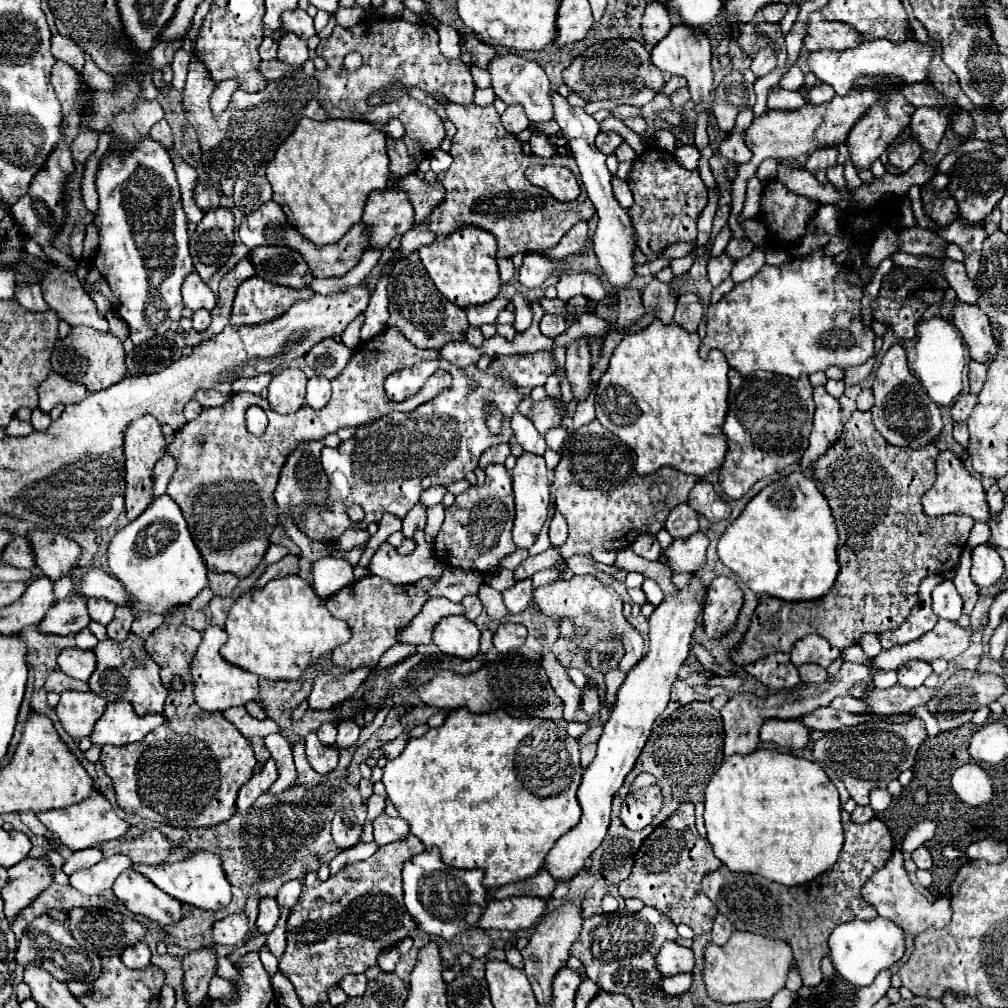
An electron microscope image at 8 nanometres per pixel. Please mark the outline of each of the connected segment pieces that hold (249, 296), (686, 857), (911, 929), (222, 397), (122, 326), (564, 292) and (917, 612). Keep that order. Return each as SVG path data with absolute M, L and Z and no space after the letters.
M252 276L246 282L242 282L236 292L230 324L242 326L242 324L262 324L274 320L276 316L282 316L282 312L286 312L296 300L300 298L304 300L308 296L312 296L310 288L294 290Z
M682 804L660 828L648 836L636 854L632 876L618 888L622 898L638 898L644 902L644 906L652 906L668 916L674 924L686 924L696 936L702 936L712 930L718 910L702 892L700 882L706 874L718 870L722 862L714 856L710 842L700 838L694 820L694 804Z
M894 850L890 860L878 870L874 872L872 880L868 880L868 884L864 884L864 888L860 890L862 898L874 906L874 910L878 912L878 916L892 920L894 924L898 924L900 928L904 928L906 934L920 934L928 928L946 928L952 916L950 910L950 900L946 896L942 896L936 902L928 902L910 882L908 872L904 870L904 860L902 860L902 852Z
M200 390L200 392L196 394L196 400L198 400L202 406L210 408L210 406L220 406L220 404L228 402L230 396L228 396L228 394L222 394L222 392L216 392L216 390Z
M108 312L105 316L109 324L109 332L114 334L116 338L124 342L129 337L129 329L122 319L112 320L112 312Z
M562 272L558 280L558 298L562 302L570 300L576 294L586 294L590 300L600 302L606 298L606 290L600 284L600 278L588 272Z
M932 575L924 578L919 586L918 604L912 608L908 618L896 630L887 631L878 636L882 648L906 644L920 638L923 634L933 629L938 616L932 609L931 591L943 581L941 575Z

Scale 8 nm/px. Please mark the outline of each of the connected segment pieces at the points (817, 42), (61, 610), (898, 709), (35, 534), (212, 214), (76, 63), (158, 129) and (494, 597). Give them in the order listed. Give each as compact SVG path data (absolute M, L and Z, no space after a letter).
M806 18L806 36L802 38L802 44L812 52L820 48L832 48L832 50L846 50L856 48L860 44L860 38L848 24L840 22L816 22L808 26Z
M68 596L62 602L56 602L38 624L40 632L46 636L68 636L84 630L90 624L86 610L86 600L80 596Z
M896 684L888 690L874 688L864 702L872 708L872 714L892 716L892 714L906 714L918 706L926 706L934 696L936 696L934 688L920 686L916 690L908 690Z
M30 530L26 536L34 552L36 566L50 580L58 580L78 566L80 546L74 540L42 530Z
M228 208L208 210L190 234L190 256L194 268L208 282L228 260L234 244L234 214Z
M52 36L52 56L68 66L72 66L80 76L82 76L82 66L84 66L84 52L80 52L80 48L76 48L76 44L72 44L72 40L68 40L66 36Z
M160 120L160 122L150 130L150 136L152 136L152 140L156 138L156 142L164 144L164 148L170 148L172 142L174 142L174 138L172 138L172 130L170 130L170 126L168 126L166 120Z
M484 584L480 588L480 592L478 592L478 598L480 598L484 610L490 614L490 618L504 618L506 616L502 594L498 590L494 590L488 584Z

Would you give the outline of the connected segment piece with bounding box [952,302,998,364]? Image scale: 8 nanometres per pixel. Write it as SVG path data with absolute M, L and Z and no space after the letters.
M958 302L954 308L954 326L962 332L970 358L982 364L990 364L998 354L998 344L992 338L988 316L978 308Z

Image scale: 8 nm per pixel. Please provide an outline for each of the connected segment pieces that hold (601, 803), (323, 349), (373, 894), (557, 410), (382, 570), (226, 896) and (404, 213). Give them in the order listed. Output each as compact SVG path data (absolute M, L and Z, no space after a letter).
M692 576L686 588L678 590L672 596L664 596L664 602L648 618L650 622L648 654L628 672L628 678L624 680L618 692L616 708L612 710L608 722L604 724L604 734L598 740L598 752L592 764L586 768L582 784L578 788L578 804L582 808L582 820L576 828L572 828L572 832L564 834L554 844L554 848L548 852L544 860L544 868L552 874L552 878L572 880L584 868L590 854L604 840L610 824L610 802L624 784L626 774L634 768L634 762L638 760L652 732L654 720L666 710L670 702L670 688L678 678L678 672L688 656L690 638L704 602L706 588L698 576Z
M328 338L328 340L322 340L318 346L314 346L306 354L306 364L316 374L332 378L332 376L340 374L340 370L346 366L350 356L352 356L350 348L346 348L342 342L338 342L334 338Z
M410 834L404 840L380 846L374 856L364 862L356 862L342 868L336 876L330 876L326 882L320 882L316 886L304 886L302 896L288 918L286 952L280 958L280 972L290 978L304 1006L326 1002L326 990L330 986L336 986L346 974L366 972L368 964L376 966L376 956L382 952L382 948L400 942L416 930L416 924L412 924L412 916L408 916L408 910L402 902L404 892L400 872L404 862L420 852L424 852L424 846L420 844L420 840L416 840L416 836Z
M546 396L542 402L532 404L528 418L532 420L534 428L545 435L550 428L558 428L562 418L568 414L566 404L562 402L562 398L558 398L558 402L552 396Z
M423 530L416 531L413 539L416 539L418 546L412 554L406 556L400 556L394 546L384 542L370 560L368 570L398 586L416 584L422 578L438 580L444 570L444 564L436 560L432 544L426 542Z
M198 852L190 858L184 858L176 864L160 864L160 866L146 866L146 864L132 864L134 872L148 878L152 884L156 884L160 890L164 890L168 896L180 900L182 904L190 904L204 910L220 910L228 906L230 902L230 882L226 878L226 872L222 868L222 860L218 854L212 852Z
M390 186L382 192L376 190L370 194L362 220L366 222L366 228L370 230L370 248L386 248L394 236L402 236L414 226L414 206L410 202L410 196L404 190Z

